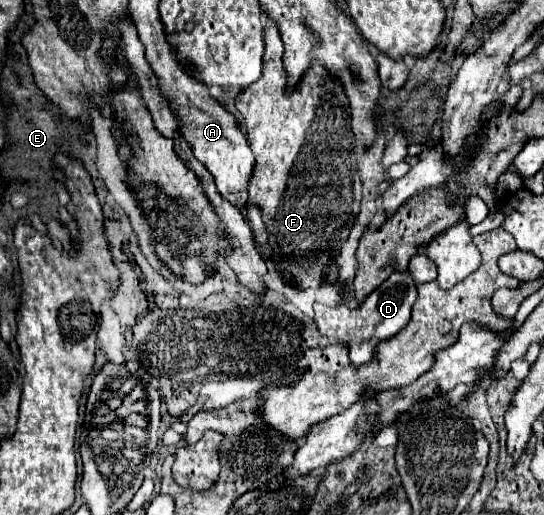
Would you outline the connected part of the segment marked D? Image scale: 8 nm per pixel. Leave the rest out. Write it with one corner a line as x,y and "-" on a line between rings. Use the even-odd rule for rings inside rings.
393,272
393,276
389,276
389,280
385,280
379,288
375,288
355,310
347,306
329,308
329,306
315,303
313,306
314,321
319,334
347,346
351,364
355,368
361,368
375,358
375,350
381,340
387,340
395,336
401,328
405,328
405,324
411,318
411,306
415,304
415,300
417,300
417,288
409,272
405,274

